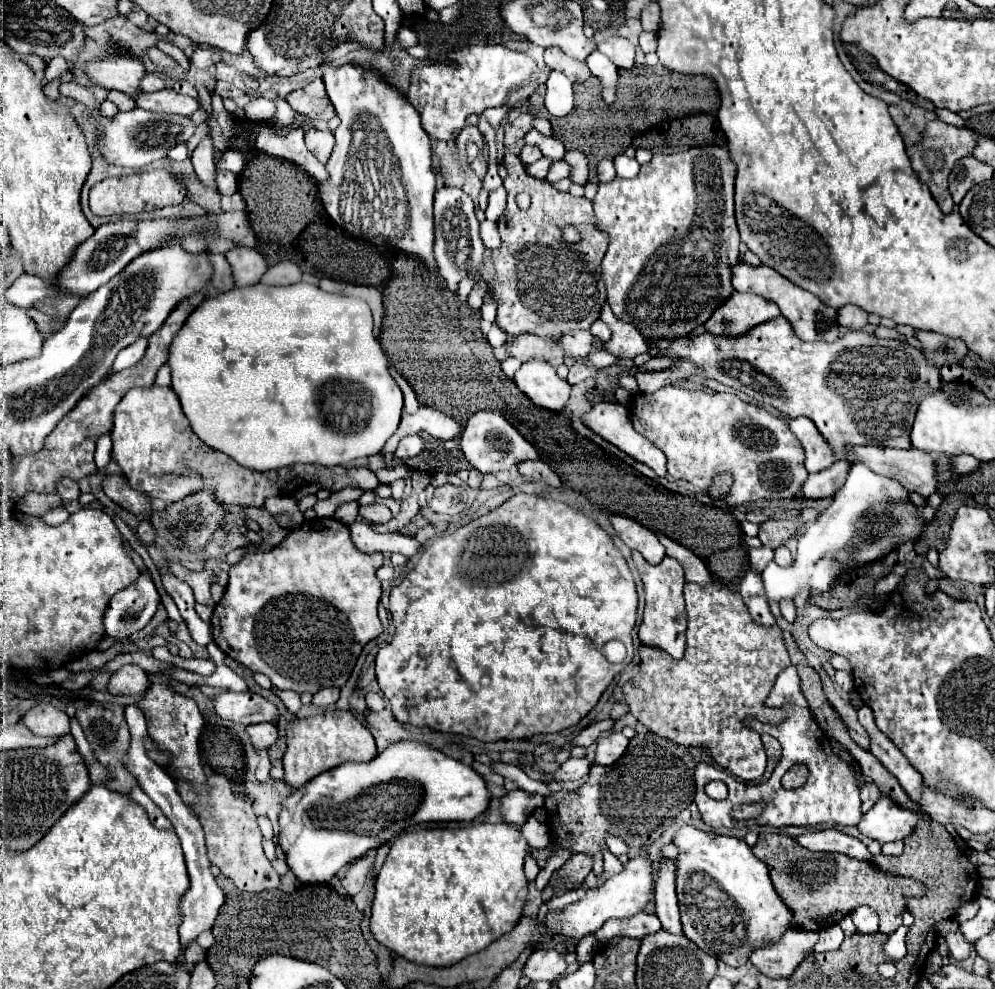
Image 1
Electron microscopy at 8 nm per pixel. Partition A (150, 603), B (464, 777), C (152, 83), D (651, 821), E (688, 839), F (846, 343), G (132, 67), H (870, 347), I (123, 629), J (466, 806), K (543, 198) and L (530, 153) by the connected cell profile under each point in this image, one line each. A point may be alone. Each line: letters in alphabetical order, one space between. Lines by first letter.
A I
B J
C
D
E
F H
G
K
L

